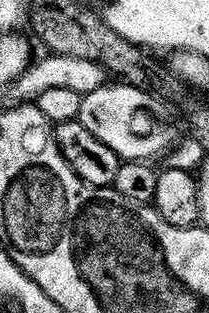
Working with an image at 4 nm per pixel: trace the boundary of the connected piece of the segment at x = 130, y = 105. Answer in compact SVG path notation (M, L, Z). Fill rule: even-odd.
M106 82L82 95L80 122L122 160L152 161L152 156L168 153L179 133L173 125L170 105L159 96L126 82Z

